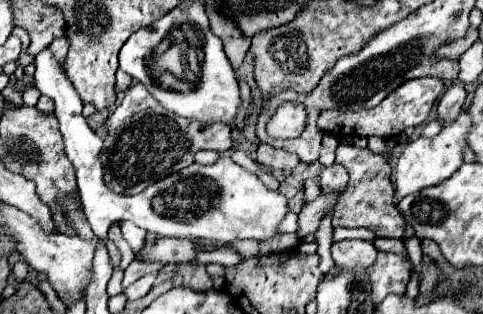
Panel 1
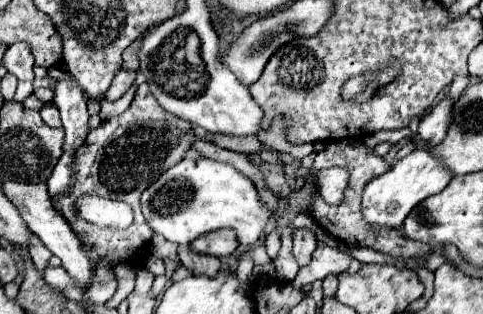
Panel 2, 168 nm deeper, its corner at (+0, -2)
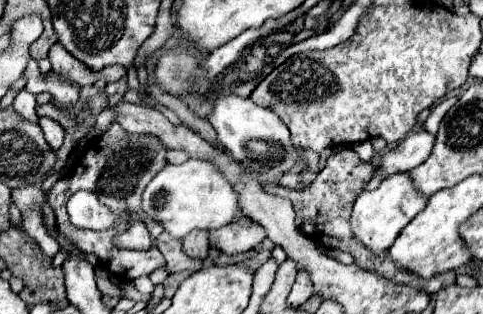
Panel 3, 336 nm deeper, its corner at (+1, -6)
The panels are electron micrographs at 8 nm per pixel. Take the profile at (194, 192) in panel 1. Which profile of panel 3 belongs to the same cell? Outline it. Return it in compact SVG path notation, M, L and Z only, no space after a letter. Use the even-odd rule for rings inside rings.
M188 159L182 165L166 165L144 189L142 193L142 211L152 217L154 221L158 221L170 235L174 235L174 239L184 239L190 231L194 229L218 229L224 227L228 223L234 223L236 219L244 217L242 209L238 205L238 193L234 191L234 187L230 187L228 179L222 175L220 169L214 167L214 163L210 161L200 161L200 159Z

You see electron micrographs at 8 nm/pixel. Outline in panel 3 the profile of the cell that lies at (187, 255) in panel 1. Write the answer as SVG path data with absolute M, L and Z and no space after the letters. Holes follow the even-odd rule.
M238 219L226 227L210 231L210 247L220 249L226 255L240 255L262 243L266 231L252 219Z

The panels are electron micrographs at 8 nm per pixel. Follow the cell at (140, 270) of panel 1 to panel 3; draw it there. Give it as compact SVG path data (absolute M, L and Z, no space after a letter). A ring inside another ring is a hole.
M192 231L184 241L182 249L192 259L206 259L208 257L208 231Z

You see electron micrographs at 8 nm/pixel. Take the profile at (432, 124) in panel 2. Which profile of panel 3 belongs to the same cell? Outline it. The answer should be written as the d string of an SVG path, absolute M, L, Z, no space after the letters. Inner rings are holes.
M420 129L418 133L410 133L404 141L400 141L398 147L384 153L380 169L384 171L386 177L398 171L412 171L414 167L424 163L424 159L430 155L434 147L434 139L436 137L426 129Z

